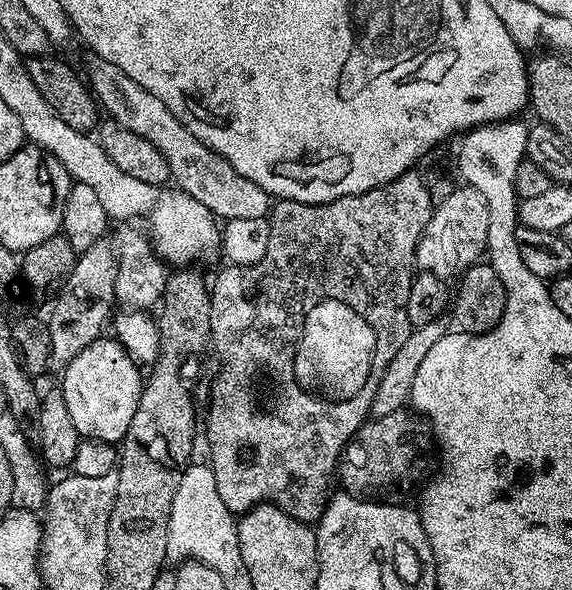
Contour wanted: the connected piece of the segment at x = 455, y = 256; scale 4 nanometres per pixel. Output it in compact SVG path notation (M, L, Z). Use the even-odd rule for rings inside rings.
M466 184L452 189L451 195L443 202L438 203L431 211L431 219L421 236L415 249L415 266L420 271L432 274L444 280L454 279L462 275L464 270L476 265L484 257L489 236L489 208L485 208L485 196Z

